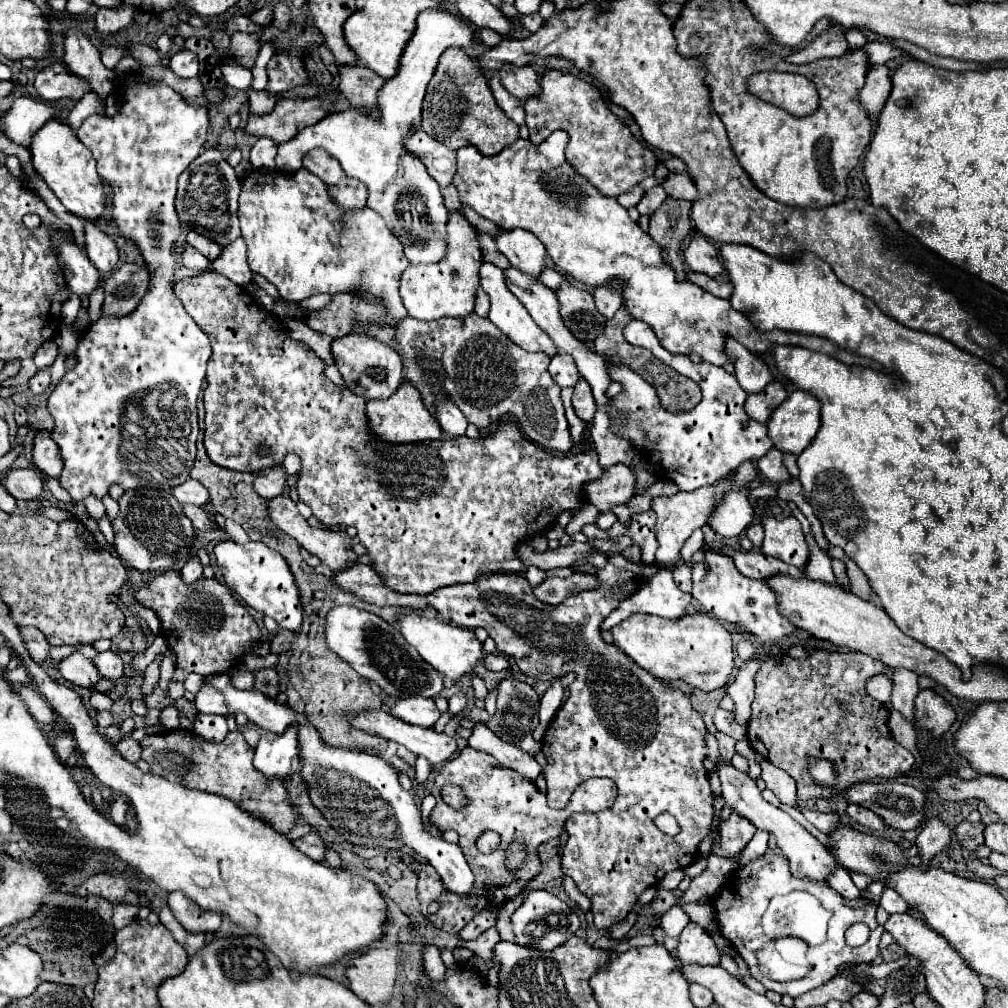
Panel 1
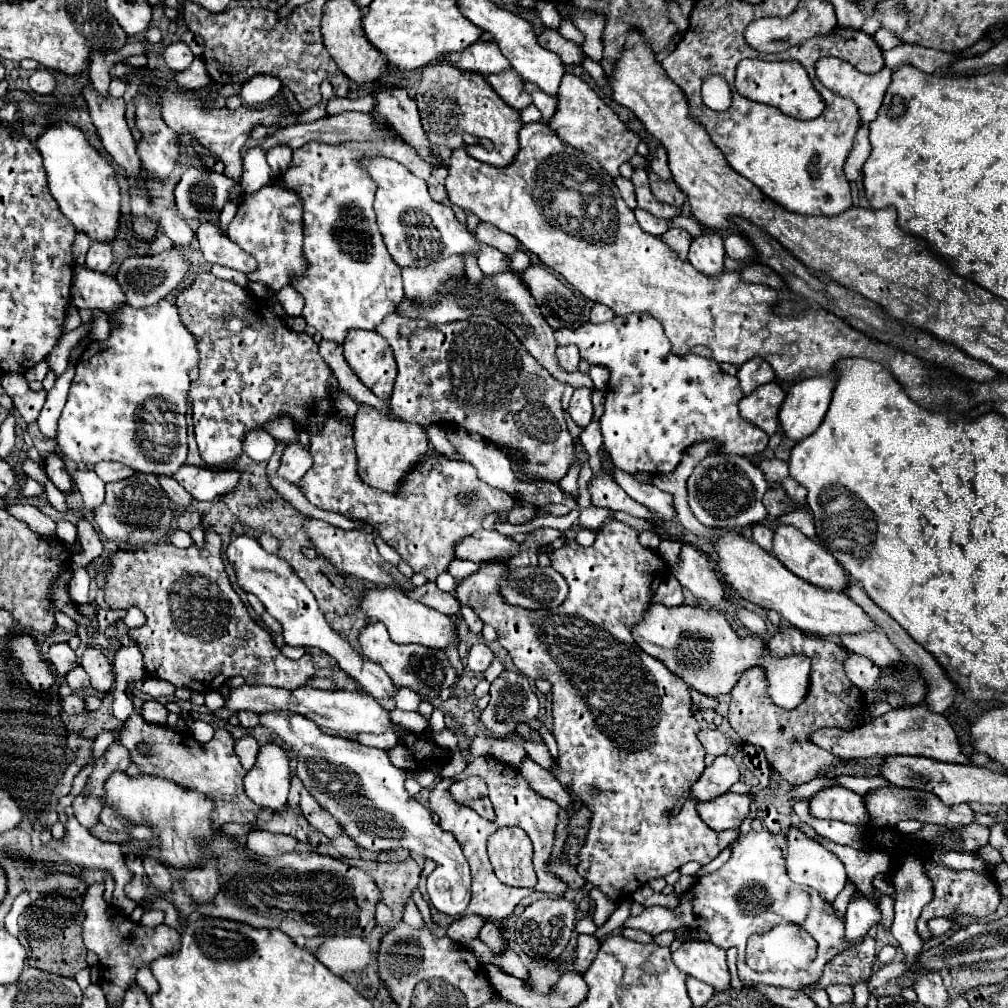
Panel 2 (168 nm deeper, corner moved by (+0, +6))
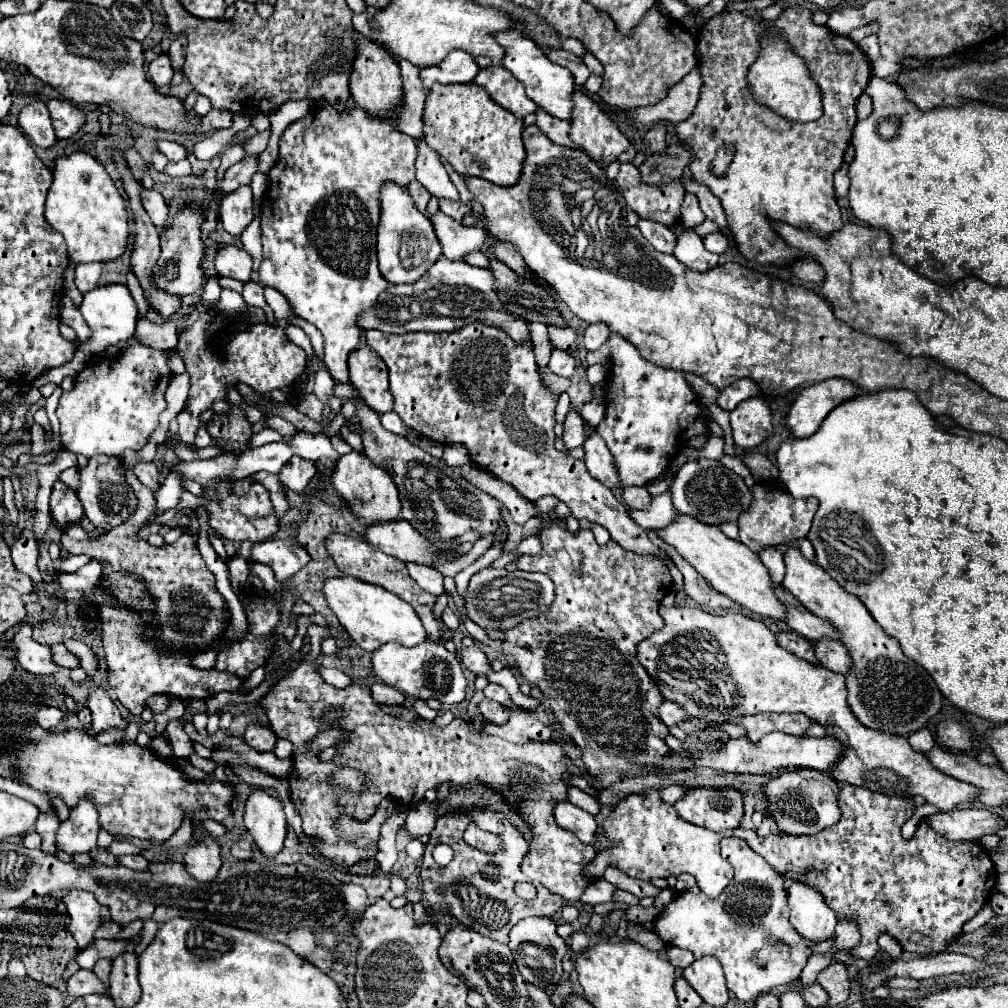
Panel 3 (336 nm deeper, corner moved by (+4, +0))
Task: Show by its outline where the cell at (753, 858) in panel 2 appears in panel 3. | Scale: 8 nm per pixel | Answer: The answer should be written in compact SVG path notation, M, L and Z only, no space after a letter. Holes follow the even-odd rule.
M724 838L720 846L722 856L734 866L734 878L726 890L718 898L708 898L698 886L680 892L654 920L652 932L656 932L666 944L694 952L694 958L718 958L724 968L728 990L734 992L738 1000L754 1000L758 994L794 982L806 966L810 954L806 938L800 938L788 922L788 896L780 874L776 874L774 868L744 840ZM768 940L778 940L788 946L788 968L778 970L778 974L768 974L768 970L756 962L756 952L762 950L762 944Z

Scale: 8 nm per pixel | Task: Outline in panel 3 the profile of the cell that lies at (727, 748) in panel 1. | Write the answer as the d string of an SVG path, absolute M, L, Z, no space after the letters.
M668 786L660 792L660 800L666 802L666 804L674 804L676 800L680 800L680 794L684 794L688 786Z

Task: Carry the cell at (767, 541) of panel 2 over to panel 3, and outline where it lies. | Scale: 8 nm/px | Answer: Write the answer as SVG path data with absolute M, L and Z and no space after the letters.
M762 550L762 552L758 554L758 558L760 558L762 564L768 568L772 582L774 582L774 584L782 584L784 572L786 572L786 564L784 564L784 554L782 554L782 550Z

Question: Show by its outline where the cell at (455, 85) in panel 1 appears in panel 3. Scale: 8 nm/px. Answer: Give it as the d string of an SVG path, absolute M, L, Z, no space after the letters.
M474 82L436 84L426 98L424 142L462 176L478 176L498 186L514 186L526 158L522 128L524 122L520 118L496 106L482 86Z

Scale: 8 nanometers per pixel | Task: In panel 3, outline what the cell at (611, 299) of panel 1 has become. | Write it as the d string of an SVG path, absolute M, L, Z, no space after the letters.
M590 324L584 332L584 342L586 342L586 348L588 350L598 350L610 336L610 330L604 328L604 324Z

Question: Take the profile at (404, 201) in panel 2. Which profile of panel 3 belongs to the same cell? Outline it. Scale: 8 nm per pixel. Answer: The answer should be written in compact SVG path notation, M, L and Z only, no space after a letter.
M386 182L382 186L382 216L378 226L378 244L376 244L376 256L378 256L378 268L384 280L390 284L400 282L416 282L436 258L440 258L442 250L440 244L436 244L436 234L432 230L432 224L428 222L428 216L424 212L418 212L412 204L412 198L404 186L396 186L392 182Z

